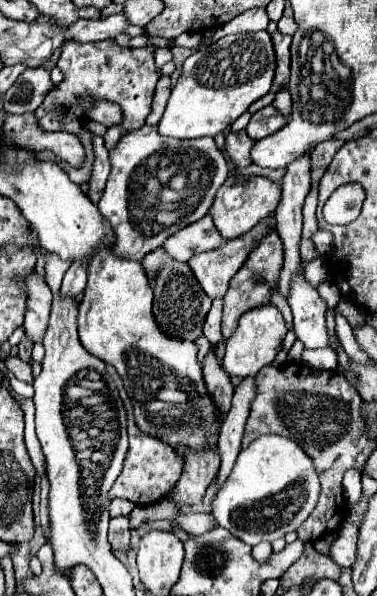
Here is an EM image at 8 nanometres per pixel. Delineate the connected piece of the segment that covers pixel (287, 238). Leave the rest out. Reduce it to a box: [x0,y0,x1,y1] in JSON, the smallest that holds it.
[275,154,311,298]

